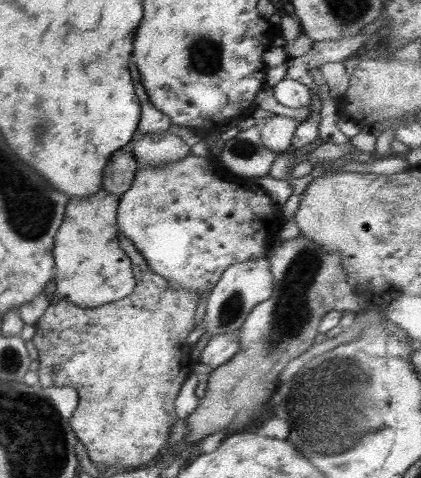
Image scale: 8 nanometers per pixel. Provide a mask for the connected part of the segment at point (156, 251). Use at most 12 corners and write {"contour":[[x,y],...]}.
{"contour":[[206,157],[138,167],[117,228],[202,297],[285,220]]}

